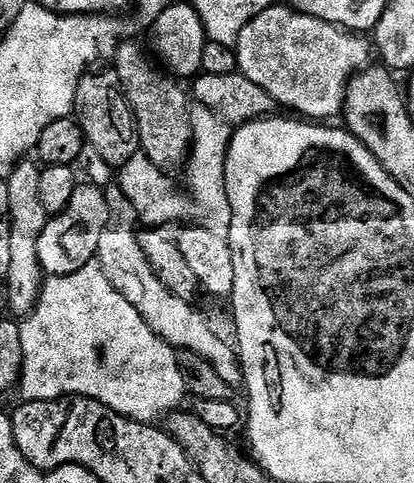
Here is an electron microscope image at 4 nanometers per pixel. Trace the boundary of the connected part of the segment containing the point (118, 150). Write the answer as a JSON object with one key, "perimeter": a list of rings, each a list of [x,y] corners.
{"perimeter":[[[113,70],[96,71],[86,73],[77,85],[73,115],[84,132],[87,147],[91,151],[94,149],[108,165],[121,168],[132,160],[134,154],[139,153],[138,126],[119,84],[118,74]]]}

